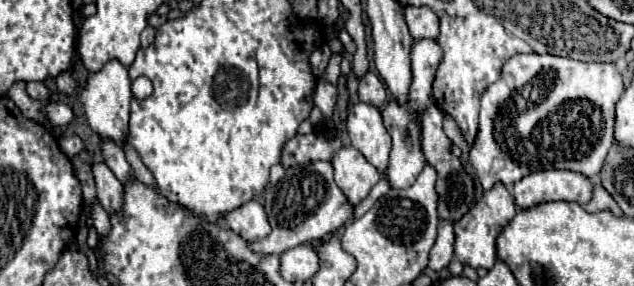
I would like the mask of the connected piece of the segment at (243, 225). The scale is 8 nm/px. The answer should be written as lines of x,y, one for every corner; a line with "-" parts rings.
251,200
251,202
243,204
241,208
229,212
229,216
225,216
225,222
229,224
229,228
235,234
239,234
247,242
267,238
271,232
267,214
265,214
263,206
255,200

